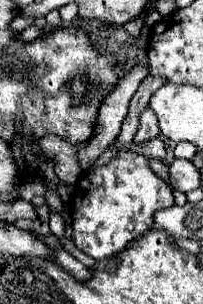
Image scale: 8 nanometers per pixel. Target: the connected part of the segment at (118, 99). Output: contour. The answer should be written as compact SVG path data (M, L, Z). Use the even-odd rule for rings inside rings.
M137 63L119 79L117 87L103 101L103 105L99 109L97 133L93 135L93 139L89 143L85 143L77 151L79 163L89 163L89 161L97 159L105 151L105 147L109 147L115 141L115 137L121 131L121 123L127 115L127 105L129 105L131 97L135 95L139 83L149 75L149 69L151 69L149 63Z

